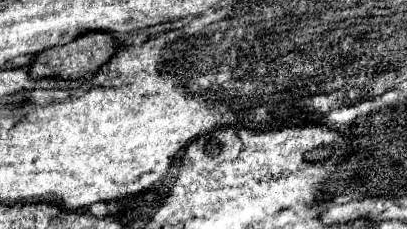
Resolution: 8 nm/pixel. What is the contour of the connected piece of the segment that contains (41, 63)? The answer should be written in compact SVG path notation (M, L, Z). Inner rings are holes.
M85 33L79 39L61 45L61 47L53 47L47 49L43 53L37 55L33 67L29 69L29 73L37 79L45 79L45 77L57 77L57 79L89 79L93 77L103 65L107 65L111 61L111 57L117 53L119 41L107 33Z

